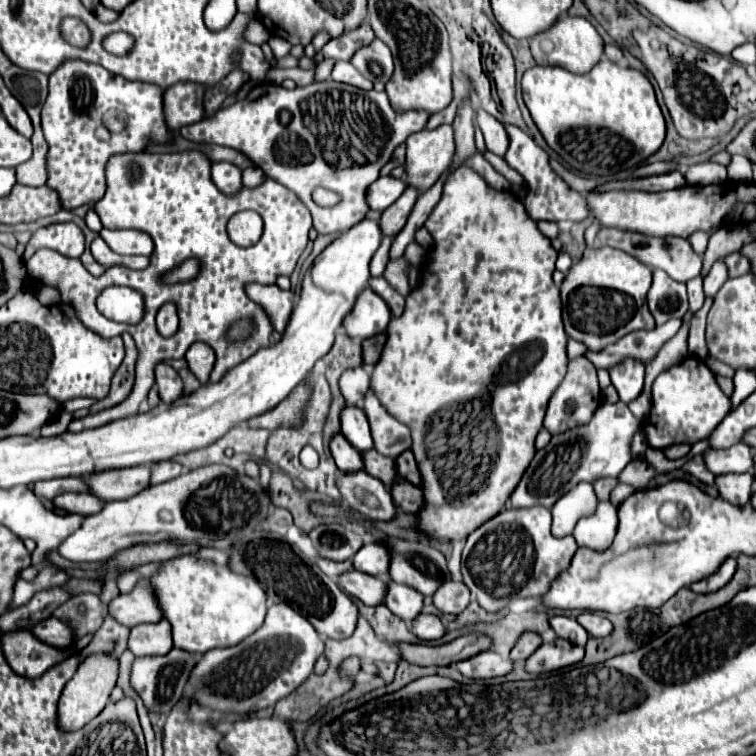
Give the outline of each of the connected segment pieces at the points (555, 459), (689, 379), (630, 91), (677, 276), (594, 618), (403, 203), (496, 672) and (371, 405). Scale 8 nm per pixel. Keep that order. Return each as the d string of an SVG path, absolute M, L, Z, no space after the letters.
M601 404L589 424L553 436L543 450L535 452L535 458L531 460L521 482L511 494L513 508L551 508L563 494L567 494L579 482L595 482L603 476L617 476L632 460L631 442L640 424L641 421L635 418L627 404Z
M687 356L681 364L661 372L653 382L653 408L643 420L647 440L659 450L673 444L695 444L717 428L729 408L731 400L721 392L715 382L715 374L707 368L707 364L695 356Z
M607 58L587 74L571 74L559 66L533 66L521 86L523 102L549 148L579 172L611 176L629 170L655 154L665 140L665 118L651 82L639 70L621 68Z
M601 228L599 230L599 244L623 250L629 256L637 258L639 262L647 264L649 268L661 268L677 282L687 282L687 280L699 276L699 272L701 272L701 256L695 254L691 244L687 240L683 240L683 238L653 238L653 236L645 236L645 234L631 232L631 230Z
M583 612L583 614L579 614L579 616L577 616L577 622L579 622L581 626L585 626L585 630L587 630L591 636L595 636L595 638L603 638L603 636L611 634L611 630L613 630L611 622L609 622L605 616L599 616L599 614L595 614L595 612Z
M407 186L407 190L401 194L401 198L389 206L387 210L383 210L381 214L381 220L379 220L379 226L381 226L381 232L383 236L397 236L401 232L401 228L405 226L413 206L415 206L415 200L417 200L419 192L411 186Z
M485 650L479 652L477 656L471 656L467 660L457 662L457 670L467 676L467 678L497 678L507 674L513 668L511 660L503 660L497 652L493 650Z
M369 390L363 400L363 410L371 424L371 436L373 436L373 448L379 454L385 454L389 458L397 458L401 450L411 448L411 432L405 424L395 420L387 410L379 404L377 396Z

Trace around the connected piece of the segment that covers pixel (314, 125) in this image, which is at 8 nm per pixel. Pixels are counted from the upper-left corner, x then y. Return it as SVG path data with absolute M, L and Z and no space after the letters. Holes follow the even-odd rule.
M333 80L315 82L311 86L293 88L293 90L287 90L283 86L269 84L269 82L259 82L253 86L247 98L235 102L229 108L221 108L213 118L181 128L181 136L193 142L215 142L215 144L229 146L233 150L243 152L269 178L293 190L307 204L307 208L313 214L313 228L319 234L331 234L331 232L345 232L363 220L363 216L369 210L365 202L367 186L379 178L379 170L383 168L385 162L389 162L393 150L399 144L403 144L409 134L423 130L427 120L429 120L429 114L425 112L411 110L405 114L397 114L391 108L385 92L377 92L377 90L367 92L367 90L333 82ZM317 186L337 192L341 196L339 204L331 208L317 206L311 198Z

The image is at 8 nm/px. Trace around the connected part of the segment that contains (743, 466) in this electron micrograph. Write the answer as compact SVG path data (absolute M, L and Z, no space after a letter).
M739 442L737 446L729 446L729 450L705 450L703 452L705 466L715 474L729 474L729 472L751 472L753 468L753 454L747 444Z

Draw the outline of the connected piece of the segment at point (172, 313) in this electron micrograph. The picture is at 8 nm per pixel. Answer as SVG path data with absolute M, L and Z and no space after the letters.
M165 304L156 315L156 326L158 332L164 337L170 337L177 331L179 318L177 318L177 308L175 304Z

